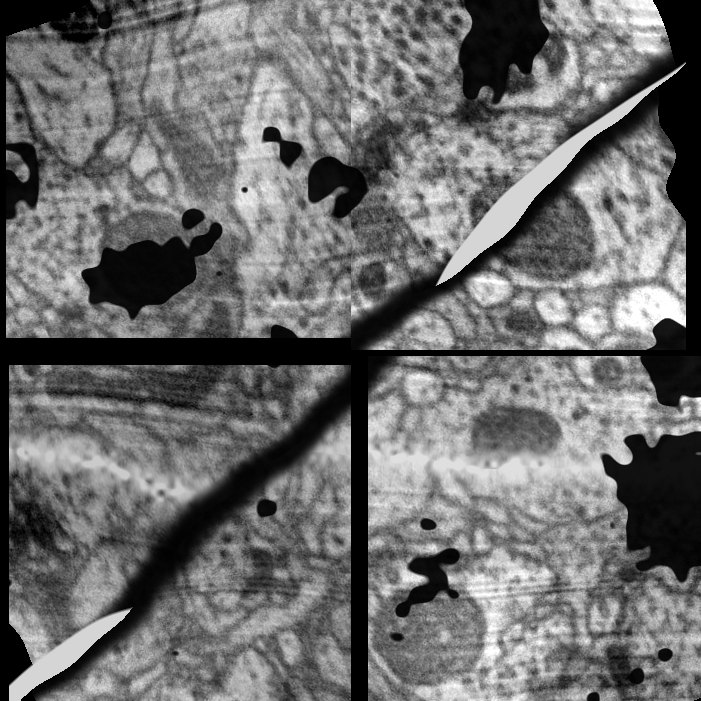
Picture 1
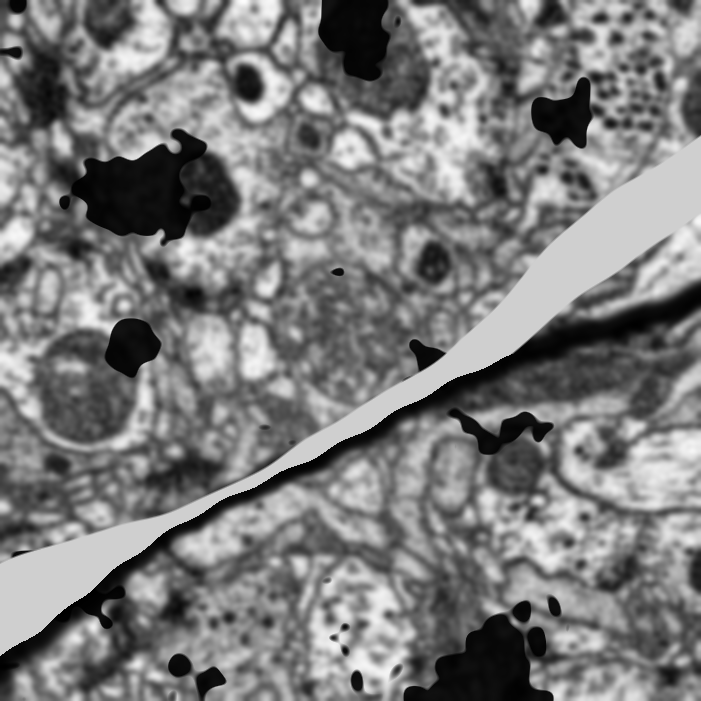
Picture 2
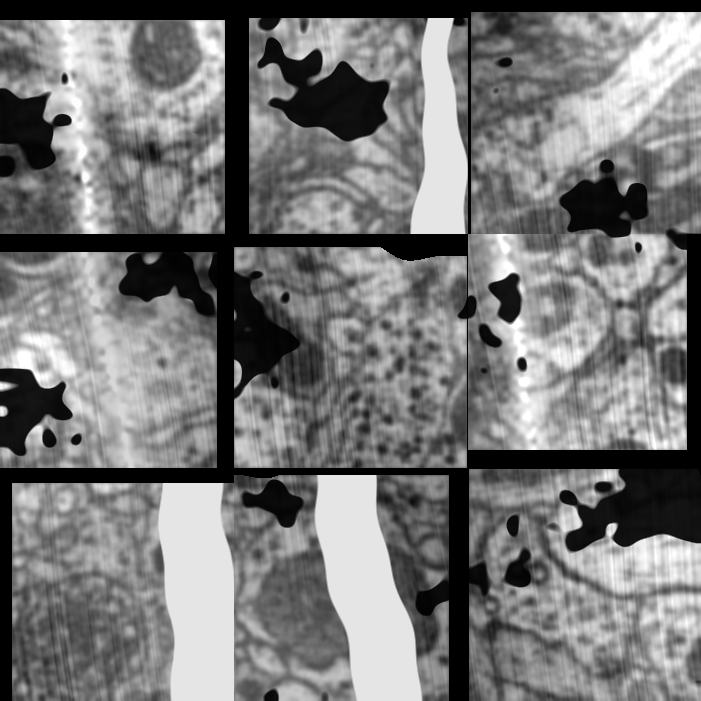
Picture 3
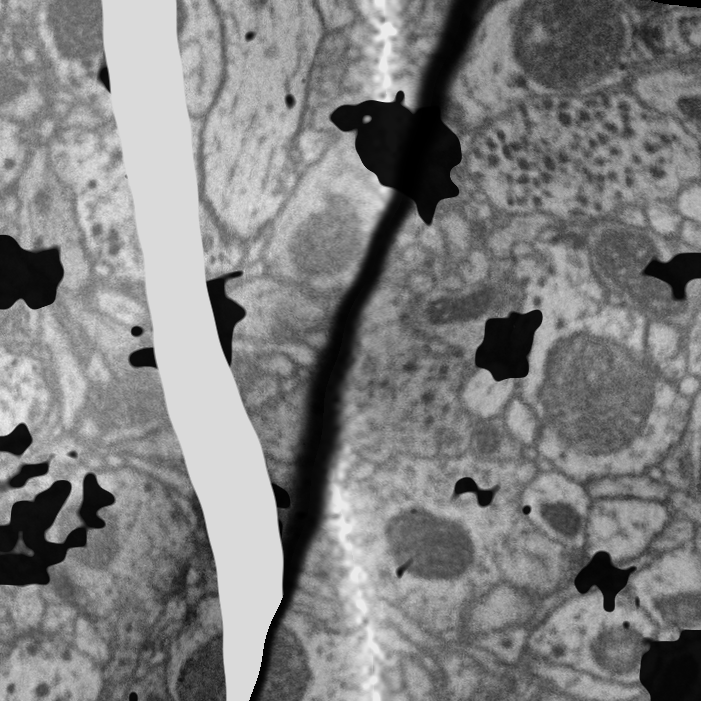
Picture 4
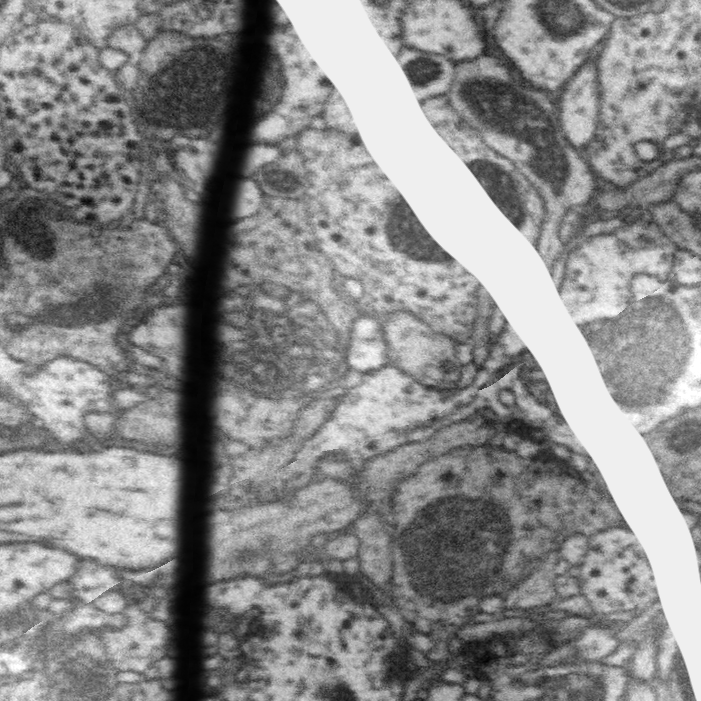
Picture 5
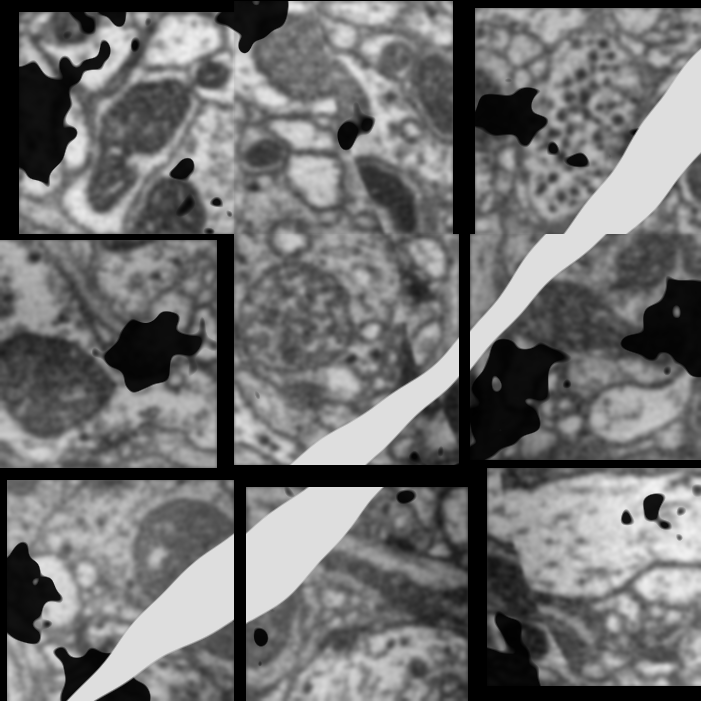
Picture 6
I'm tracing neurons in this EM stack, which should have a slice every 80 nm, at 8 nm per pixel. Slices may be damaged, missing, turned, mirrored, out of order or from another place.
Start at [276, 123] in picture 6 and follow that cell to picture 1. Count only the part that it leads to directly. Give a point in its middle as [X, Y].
[554, 308]

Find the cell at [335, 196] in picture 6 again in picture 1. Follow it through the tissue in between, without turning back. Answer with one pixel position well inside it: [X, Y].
[487, 289]

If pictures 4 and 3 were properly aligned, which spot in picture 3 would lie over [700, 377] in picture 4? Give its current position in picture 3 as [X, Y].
[406, 507]

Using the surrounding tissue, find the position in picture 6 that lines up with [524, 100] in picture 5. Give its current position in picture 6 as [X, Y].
[121, 109]

